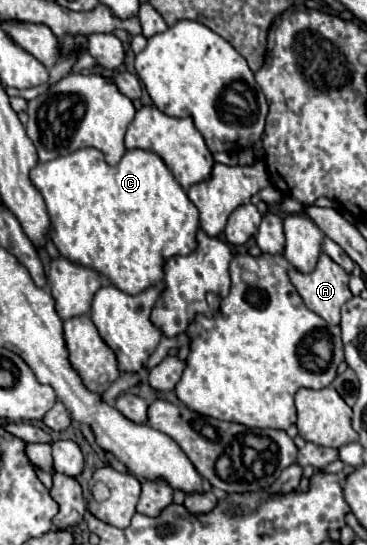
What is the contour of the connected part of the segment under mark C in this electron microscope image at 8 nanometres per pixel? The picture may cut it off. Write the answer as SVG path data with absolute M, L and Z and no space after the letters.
M83 148L43 164L39 162L31 170L31 182L45 200L53 226L51 240L59 254L75 264L97 270L125 294L139 294L163 282L165 262L173 256L187 256L197 248L195 232L199 228L199 212L165 162L151 150L127 150L117 166L109 166L99 150Z

